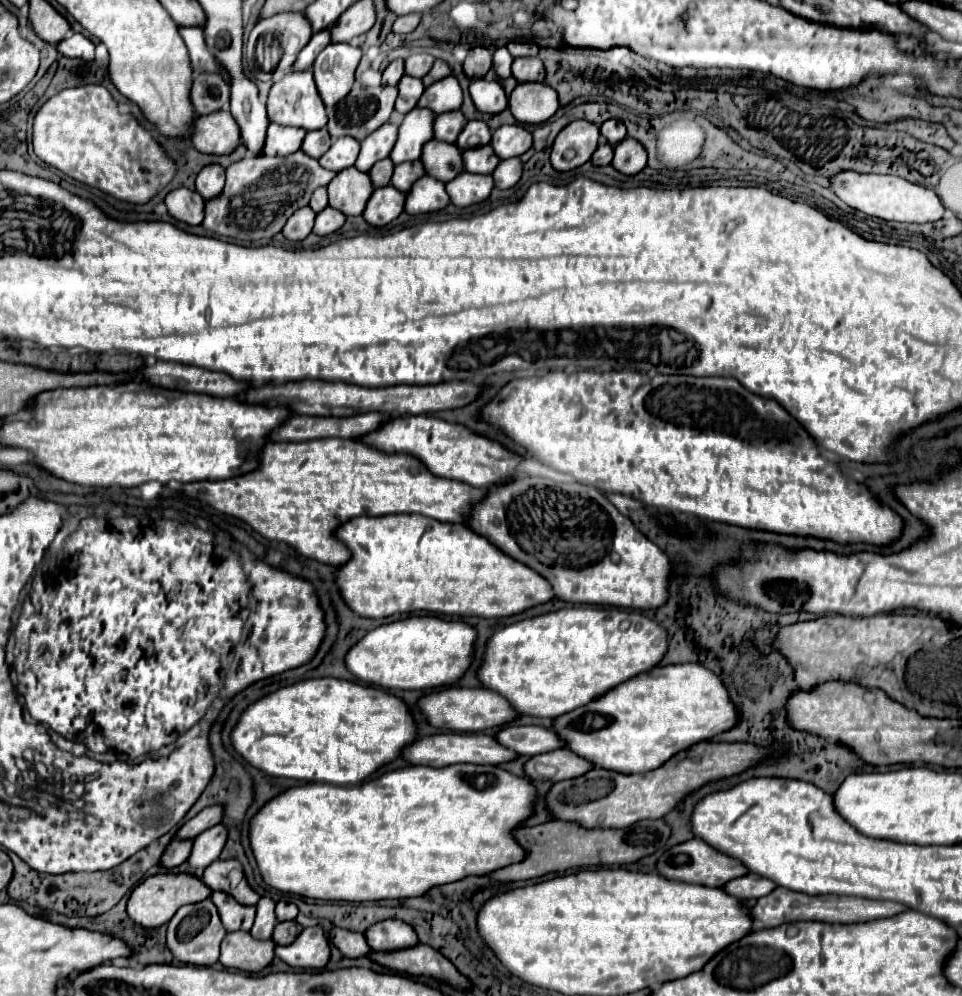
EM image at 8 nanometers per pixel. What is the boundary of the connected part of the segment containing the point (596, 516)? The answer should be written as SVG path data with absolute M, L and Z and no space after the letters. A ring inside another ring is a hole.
M512 476L506 482L494 484L486 490L484 498L470 506L466 526L490 544L500 548L506 556L526 564L542 578L546 578L554 590L554 596L570 604L598 604L618 608L656 608L666 602L666 586L670 560L654 546L628 516L620 514L618 508L596 488L584 484L554 482L540 476Z

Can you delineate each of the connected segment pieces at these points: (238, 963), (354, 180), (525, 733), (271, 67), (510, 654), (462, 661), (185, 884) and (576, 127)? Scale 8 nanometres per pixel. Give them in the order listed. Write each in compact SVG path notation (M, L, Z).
M230 932L222 940L220 962L226 968L258 972L268 966L274 958L272 940L256 940L248 932Z
M354 166L344 168L328 184L330 206L346 216L360 216L366 208L372 190L374 186L366 172L360 172Z
M506 726L496 732L494 740L518 756L534 756L558 748L558 736L540 726Z
M282 12L270 18L260 20L254 30L250 32L248 44L246 44L246 68L256 80L272 80L278 82L282 76L286 76L294 64L298 52L306 46L306 40L310 40L310 24L306 24L302 14L296 12Z
M572 606L494 632L476 674L482 688L504 696L518 714L554 718L650 670L662 660L666 646L666 630L642 614Z
M410 616L370 630L346 652L346 668L362 682L386 690L428 690L454 684L470 666L476 630L436 616Z
M156 874L138 884L128 898L128 916L142 928L158 928L170 922L170 916L176 914L180 906L206 900L210 896L210 888L202 884L198 878L188 874Z
M574 120L562 132L556 136L552 150L550 150L550 162L556 170L566 172L576 166L582 166L586 160L590 160L592 152L598 146L600 130L596 124L588 120Z

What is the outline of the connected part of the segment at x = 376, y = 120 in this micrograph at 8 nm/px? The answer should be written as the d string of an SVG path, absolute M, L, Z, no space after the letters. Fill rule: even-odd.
M376 86L376 88L354 88L344 100L340 100L336 106L328 108L328 132L332 138L340 136L352 136L356 140L364 140L368 134L372 134L376 128L380 128L394 110L394 100L398 96L398 90L394 86Z

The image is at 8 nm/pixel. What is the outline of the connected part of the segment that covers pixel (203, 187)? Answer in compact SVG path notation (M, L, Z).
M220 164L204 166L196 176L196 190L204 196L204 200L208 200L210 196L218 196L218 192L222 192L222 184L224 184L224 168Z

